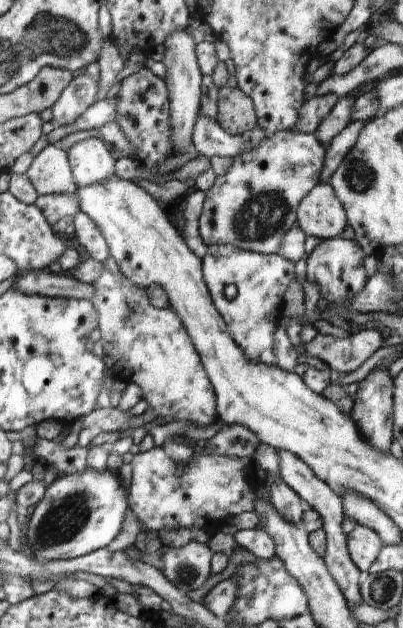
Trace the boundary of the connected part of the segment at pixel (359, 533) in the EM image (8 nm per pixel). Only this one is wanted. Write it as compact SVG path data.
M356 524L346 536L350 558L361 571L367 572L384 546L382 538L374 529L361 524Z

